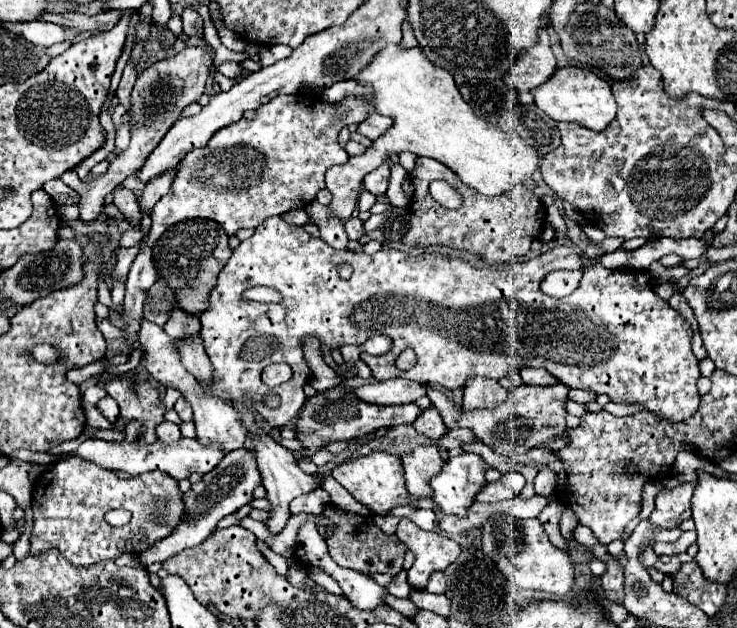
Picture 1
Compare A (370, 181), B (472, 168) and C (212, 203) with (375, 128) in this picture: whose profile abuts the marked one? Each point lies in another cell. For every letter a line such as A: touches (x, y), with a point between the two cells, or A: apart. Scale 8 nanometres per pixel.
A: apart
B: touches (385, 115)
C: touches (365, 117)

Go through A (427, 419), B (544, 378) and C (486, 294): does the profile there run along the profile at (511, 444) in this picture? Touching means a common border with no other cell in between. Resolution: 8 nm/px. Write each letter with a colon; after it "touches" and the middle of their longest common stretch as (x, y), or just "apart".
A: touches (440, 416)
B: touches (539, 384)
C: touches (439, 388)

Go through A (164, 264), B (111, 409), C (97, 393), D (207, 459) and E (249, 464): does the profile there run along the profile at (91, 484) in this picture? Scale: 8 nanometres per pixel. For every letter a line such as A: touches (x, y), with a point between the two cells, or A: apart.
A: apart
B: apart
C: apart
D: touches (91, 462)
E: touches (172, 529)

